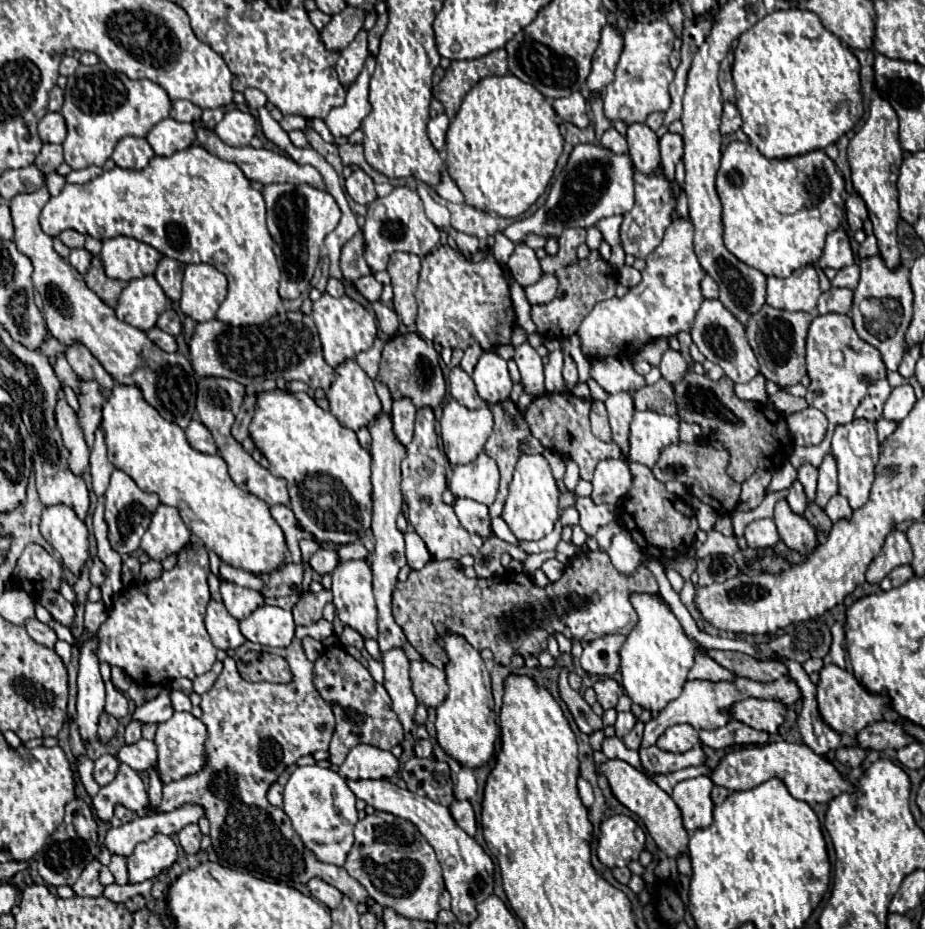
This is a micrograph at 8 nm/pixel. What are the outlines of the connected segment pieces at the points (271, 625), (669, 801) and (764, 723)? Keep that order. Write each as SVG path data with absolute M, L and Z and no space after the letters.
M261 606L257 608L249 618L241 620L241 634L257 644L263 646L273 646L273 648L285 648L289 646L289 642L293 640L295 633L295 622L293 620L292 612L283 610L279 606Z
M615 758L615 760L605 760L603 764L597 766L597 772L601 772L601 774L607 776L609 786L611 786L611 790L613 790L613 796L615 796L623 806L627 806L633 814L637 814L637 816L643 820L647 832L653 836L657 848L659 848L665 856L677 860L679 854L687 854L687 852L689 852L689 850L687 850L689 834L687 834L687 830L685 830L685 826L683 826L683 818L681 818L679 806L677 806L677 804L673 802L673 798L671 798L665 790L661 790L649 776L645 776L643 772L639 772L637 768L633 768L631 764L623 762L623 760L619 760L619 758Z
M749 698L733 706L733 716L735 720L745 722L755 730L765 730L769 734L775 734L777 728L783 724L785 710L787 708L781 702Z

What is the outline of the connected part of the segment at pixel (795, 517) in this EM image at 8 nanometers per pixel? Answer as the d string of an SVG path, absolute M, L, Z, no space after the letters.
M785 500L777 502L775 506L775 524L779 530L779 538L785 542L789 550L799 554L811 554L817 548L817 534L815 528L799 514L791 512Z

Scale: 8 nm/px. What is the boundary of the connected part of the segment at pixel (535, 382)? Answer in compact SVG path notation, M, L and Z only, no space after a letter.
M529 342L521 344L515 348L515 358L513 358L519 366L521 372L521 386L523 392L539 398L541 394L545 394L545 384L543 384L543 360L541 356L531 348Z

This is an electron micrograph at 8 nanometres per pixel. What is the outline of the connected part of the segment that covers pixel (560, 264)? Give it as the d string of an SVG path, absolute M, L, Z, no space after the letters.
M565 228L559 236L559 252L555 256L545 256L540 260L543 273L553 273L559 280L557 294L547 304L531 306L531 318L537 324L537 330L547 340L565 340L573 336L579 328L579 322L593 310L593 306L601 300L615 296L617 286L617 270L601 260L597 254L587 260L578 260L577 248L585 243L587 231L584 228Z

